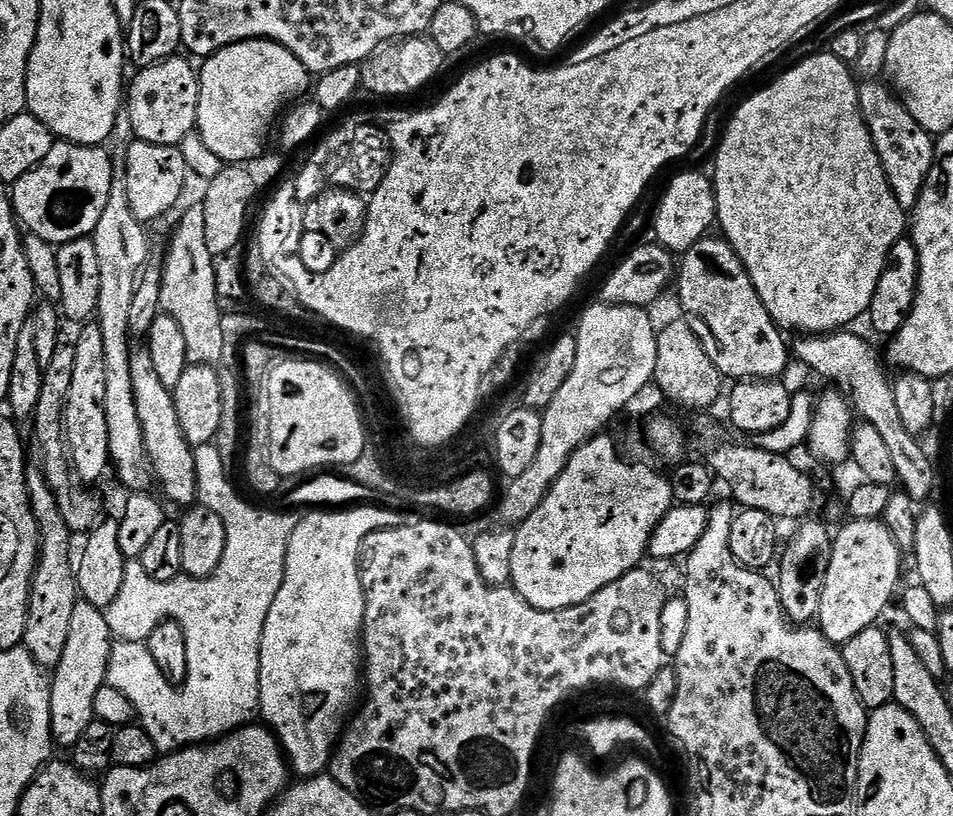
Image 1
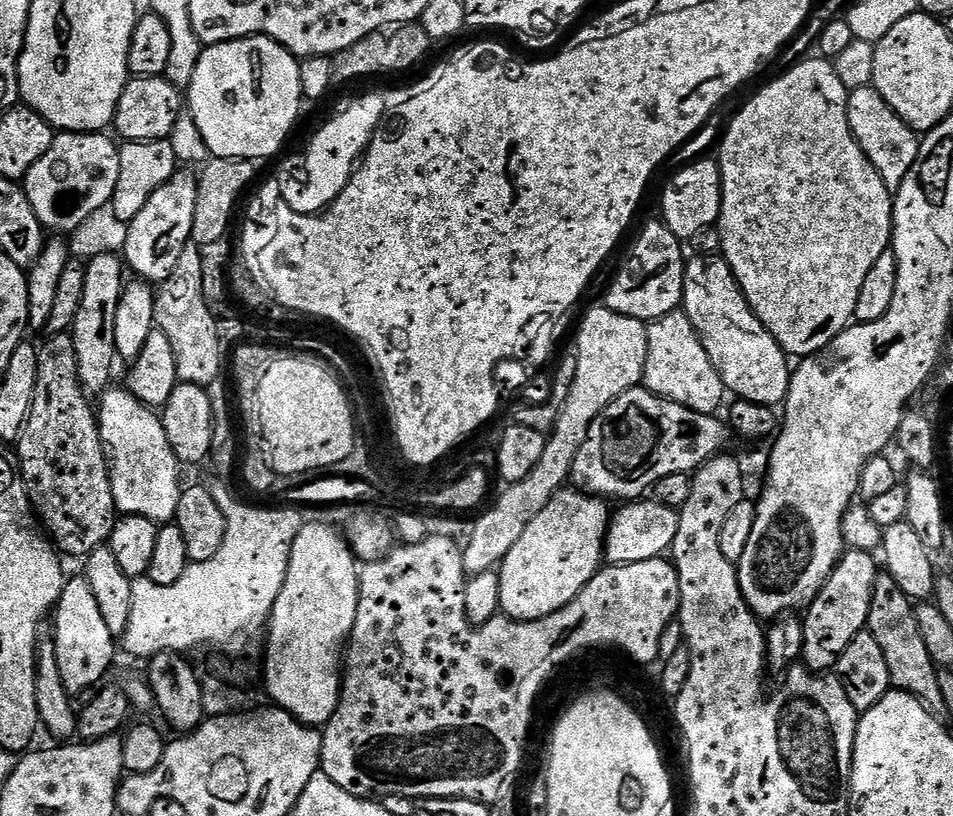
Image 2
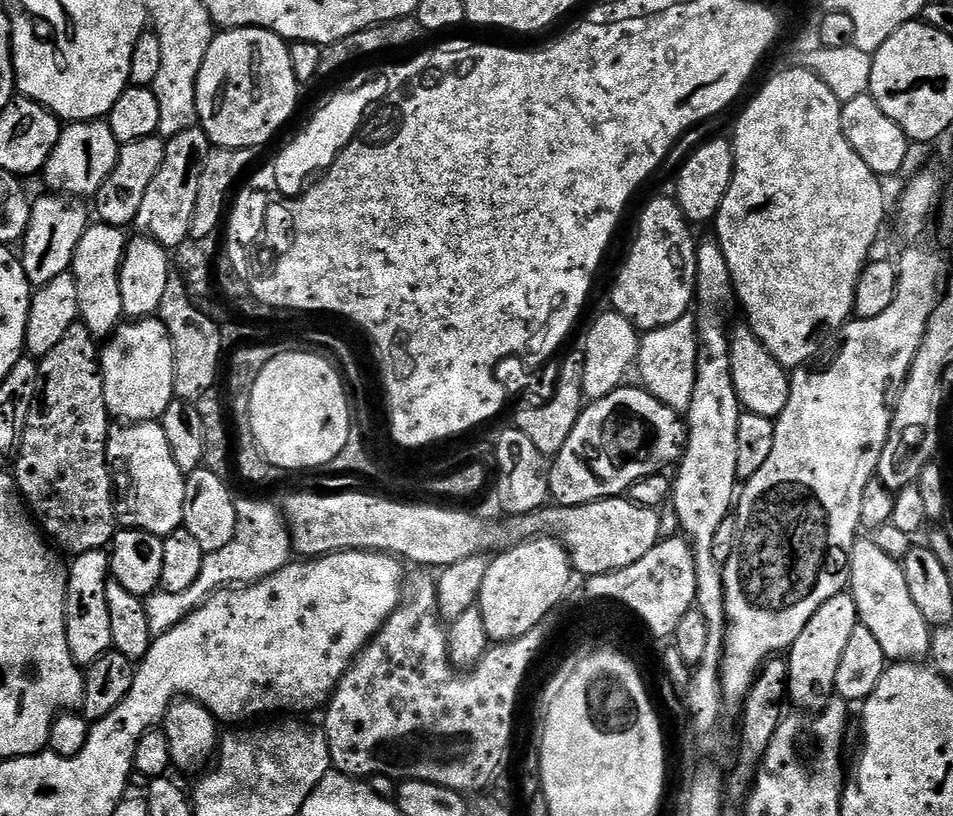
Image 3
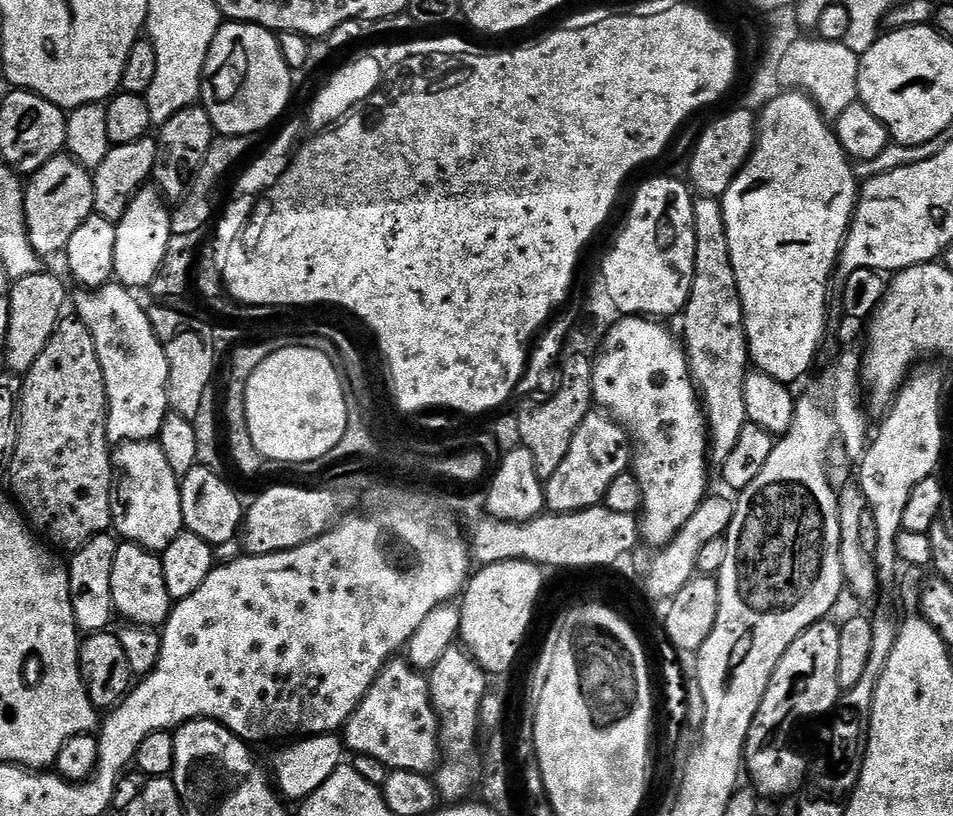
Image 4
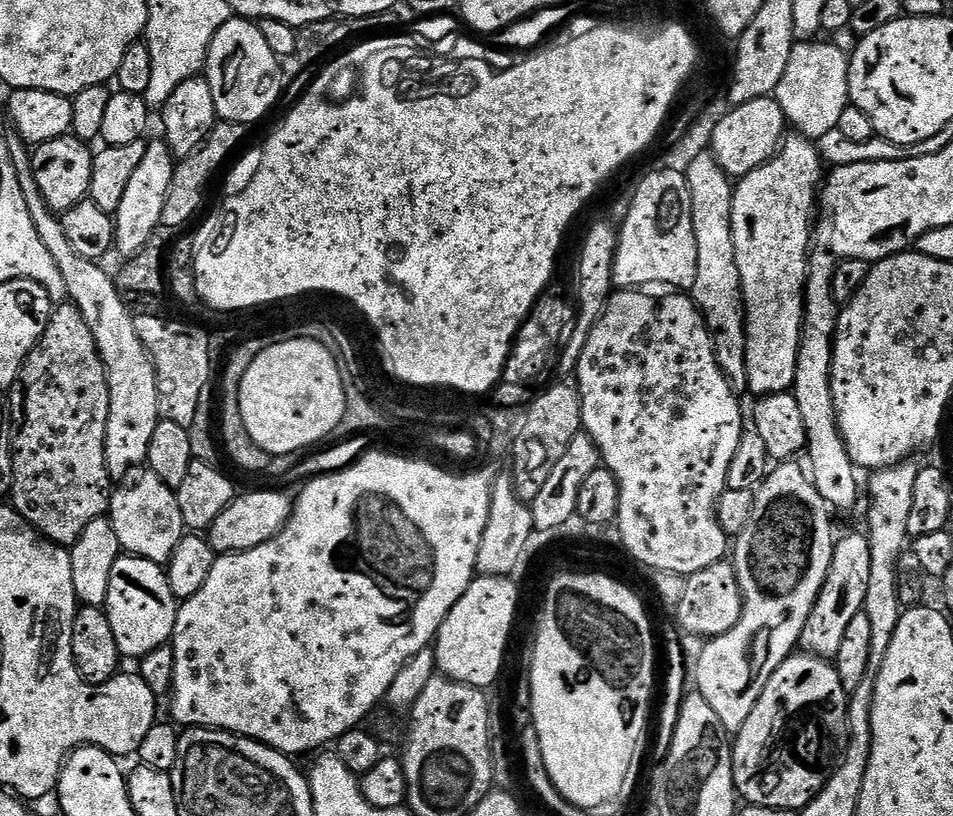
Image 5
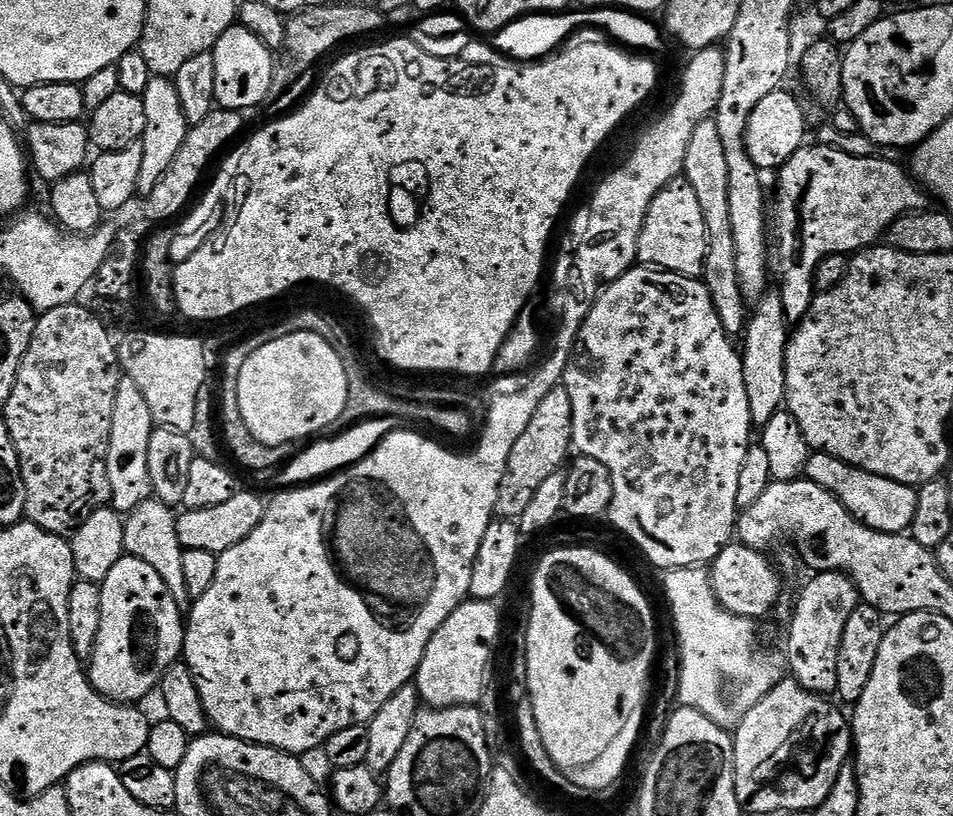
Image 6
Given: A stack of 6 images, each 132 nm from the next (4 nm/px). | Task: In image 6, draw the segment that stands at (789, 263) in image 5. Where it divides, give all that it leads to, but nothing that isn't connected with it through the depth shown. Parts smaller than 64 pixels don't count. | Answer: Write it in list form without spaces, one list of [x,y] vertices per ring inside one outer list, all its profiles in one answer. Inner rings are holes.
[[[769,291],[758,301],[755,308],[742,337],[742,343],[744,343],[744,348],[742,344],[742,355],[744,358],[744,377],[746,378],[746,398],[750,398],[750,418],[753,425],[762,426],[766,422],[770,422],[770,418],[774,418],[774,414],[781,411],[784,404],[784,391],[786,390],[784,363],[786,362],[786,346],[790,335],[790,325],[784,313],[779,291]]]

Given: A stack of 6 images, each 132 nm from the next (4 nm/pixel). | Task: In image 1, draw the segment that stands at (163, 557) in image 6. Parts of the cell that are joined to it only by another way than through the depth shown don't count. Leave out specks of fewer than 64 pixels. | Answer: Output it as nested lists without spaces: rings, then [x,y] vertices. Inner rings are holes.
[[[116,166],[112,170],[112,189],[110,202],[106,202],[106,210],[102,210],[102,218],[98,218],[98,226],[92,231],[91,239],[94,250],[98,250],[98,270],[102,274],[102,286],[98,290],[98,306],[95,319],[102,330],[102,347],[106,349],[106,430],[108,431],[108,458],[111,467],[116,468],[116,476],[132,494],[140,494],[151,489],[154,484],[152,465],[148,463],[148,451],[144,449],[142,422],[138,422],[138,406],[134,406],[134,382],[130,382],[130,305],[134,302],[134,290],[140,281],[144,265],[149,263],[148,236],[144,233],[145,225],[134,218],[134,210],[130,210],[130,198],[126,198],[126,182],[123,167]]]

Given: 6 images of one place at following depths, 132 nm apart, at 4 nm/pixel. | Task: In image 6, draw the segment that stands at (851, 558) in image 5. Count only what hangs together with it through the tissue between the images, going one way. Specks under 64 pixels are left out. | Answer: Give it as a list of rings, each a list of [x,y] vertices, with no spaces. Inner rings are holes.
[[[843,572],[815,573],[801,590],[788,630],[788,668],[791,679],[817,694],[835,693],[838,686],[838,646],[842,630],[860,603],[859,592]]]

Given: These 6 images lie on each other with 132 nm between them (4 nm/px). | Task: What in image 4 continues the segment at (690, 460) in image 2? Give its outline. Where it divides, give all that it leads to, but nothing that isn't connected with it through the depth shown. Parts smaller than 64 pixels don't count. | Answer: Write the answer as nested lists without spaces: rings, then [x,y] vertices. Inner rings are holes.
[[[593,410],[582,418],[582,426],[574,434],[574,442],[570,442],[570,450],[562,461],[562,466],[554,470],[554,474],[544,484],[544,503],[549,513],[557,512],[581,512],[587,508],[594,508],[604,503],[606,490],[610,488],[610,482],[618,478],[618,474],[629,471],[632,463],[632,441],[628,438],[628,431],[612,419],[603,410]]]

